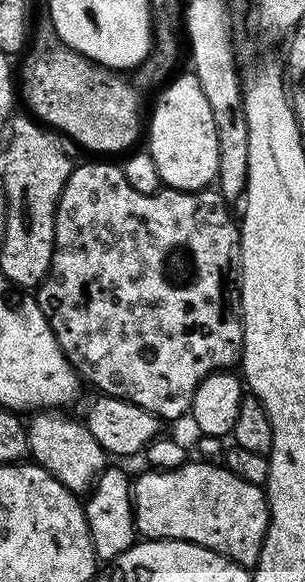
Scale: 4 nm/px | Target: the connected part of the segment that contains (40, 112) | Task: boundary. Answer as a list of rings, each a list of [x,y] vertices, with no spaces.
[[[38,17],[20,69],[18,65],[18,89],[24,92],[27,112],[49,130],[68,136],[74,144],[92,153],[100,153],[96,155],[131,150],[131,145],[142,137],[140,93],[135,83],[127,81],[123,72],[106,69],[71,49],[57,35],[51,17]]]

